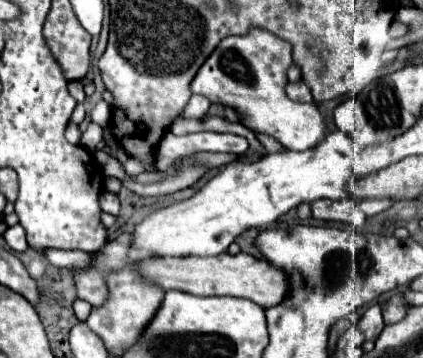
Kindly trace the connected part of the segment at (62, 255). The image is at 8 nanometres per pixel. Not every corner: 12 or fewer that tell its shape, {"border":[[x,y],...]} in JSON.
{"border":[[46,249],[42,255],[54,267],[88,265],[84,251]]}

